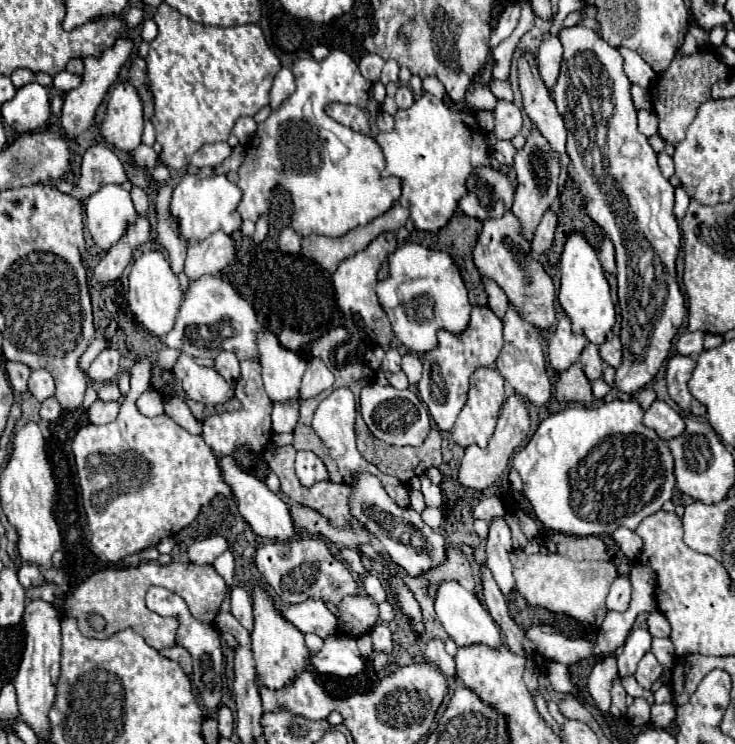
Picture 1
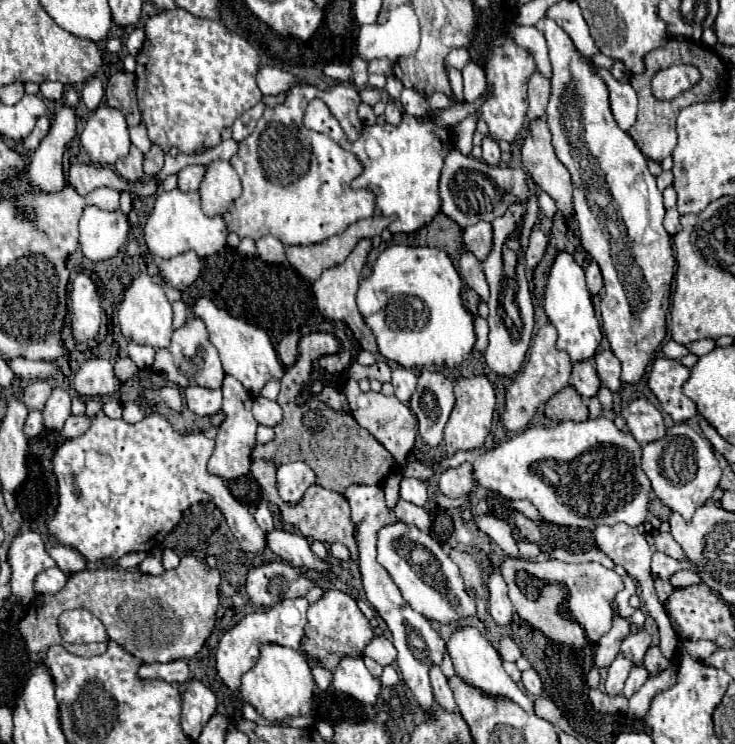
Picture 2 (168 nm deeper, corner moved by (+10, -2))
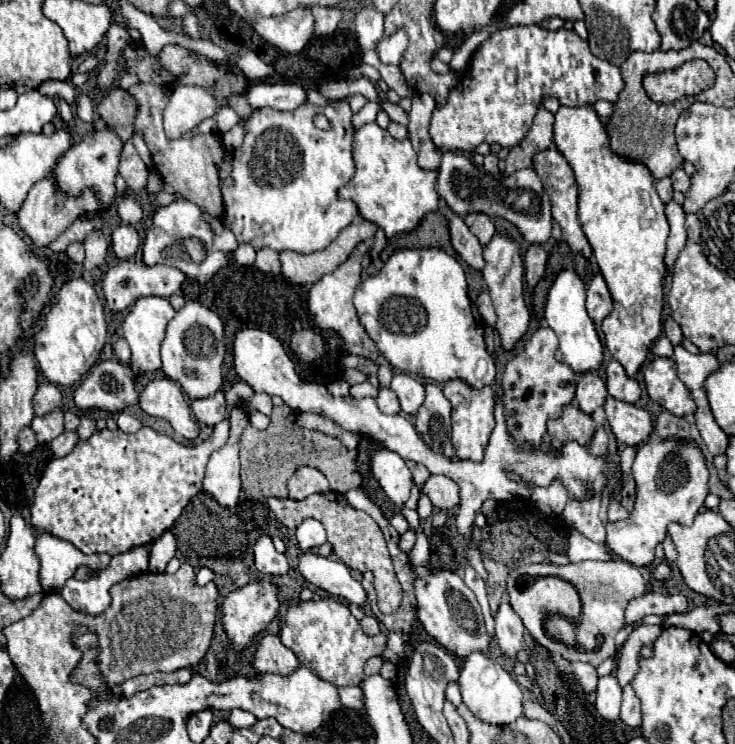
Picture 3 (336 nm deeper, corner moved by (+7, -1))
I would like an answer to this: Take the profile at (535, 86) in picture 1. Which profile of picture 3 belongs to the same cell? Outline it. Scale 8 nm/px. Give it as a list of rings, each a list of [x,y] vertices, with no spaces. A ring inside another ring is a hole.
[[[552,147],[552,149],[546,149],[544,153],[536,153],[534,171],[542,179],[542,185],[544,185],[546,193],[550,195],[552,217],[562,227],[562,233],[564,233],[564,239],[566,239],[568,247],[572,251],[580,253],[582,257],[590,259],[592,257],[592,247],[590,247],[588,239],[584,237],[582,225],[578,221],[578,185],[576,185],[576,179],[574,179],[574,173],[572,173],[570,165],[564,161],[564,157],[560,157],[560,153],[556,153],[556,147]]]

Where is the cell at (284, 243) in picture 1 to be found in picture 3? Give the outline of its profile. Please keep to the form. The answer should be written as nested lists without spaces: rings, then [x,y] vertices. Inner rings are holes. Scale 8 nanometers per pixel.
[[[264,247],[256,253],[256,261],[254,261],[254,267],[262,273],[272,273],[272,275],[278,275],[280,273],[280,261],[278,261],[278,253]]]

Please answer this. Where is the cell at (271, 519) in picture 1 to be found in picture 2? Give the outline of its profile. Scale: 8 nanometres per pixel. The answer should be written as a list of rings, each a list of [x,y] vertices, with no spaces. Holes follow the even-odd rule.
[[[273,528],[271,532],[265,532],[265,542],[271,552],[281,556],[283,560],[291,562],[297,568],[313,570],[313,572],[327,572],[327,562],[315,556],[309,548],[309,540],[301,534],[293,534],[281,528]]]

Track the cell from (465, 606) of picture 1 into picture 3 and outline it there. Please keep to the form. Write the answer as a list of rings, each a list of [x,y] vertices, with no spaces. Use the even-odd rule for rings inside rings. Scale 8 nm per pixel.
[[[472,653],[460,671],[460,691],[464,705],[484,723],[510,725],[522,715],[522,689],[502,665],[482,653]]]

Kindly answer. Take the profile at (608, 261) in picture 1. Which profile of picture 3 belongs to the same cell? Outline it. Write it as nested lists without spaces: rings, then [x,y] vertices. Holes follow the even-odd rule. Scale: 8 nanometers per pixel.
[[[594,275],[594,279],[588,285],[588,299],[586,299],[586,311],[596,327],[610,315],[612,311],[612,297],[606,287],[606,281],[602,275]]]

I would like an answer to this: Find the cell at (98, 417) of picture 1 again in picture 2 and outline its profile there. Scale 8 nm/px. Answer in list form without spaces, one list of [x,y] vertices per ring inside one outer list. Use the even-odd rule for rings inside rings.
[[[79,414],[79,416],[69,416],[67,422],[65,422],[65,428],[63,428],[63,436],[65,438],[75,438],[75,436],[81,436],[85,430],[89,430],[93,418],[87,416],[87,414]]]

